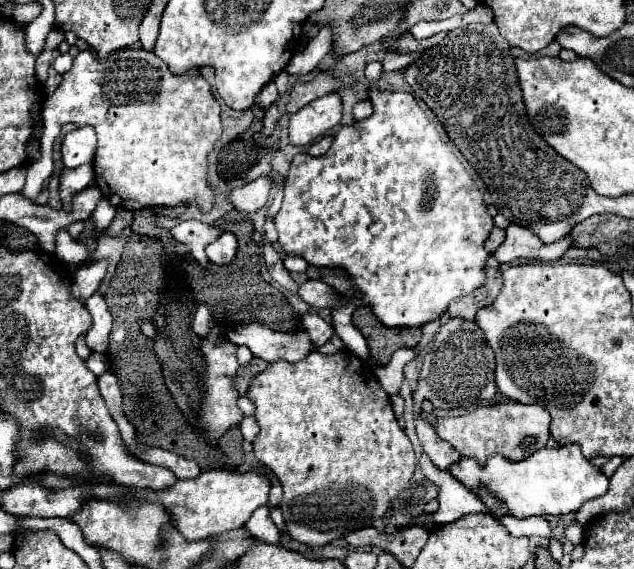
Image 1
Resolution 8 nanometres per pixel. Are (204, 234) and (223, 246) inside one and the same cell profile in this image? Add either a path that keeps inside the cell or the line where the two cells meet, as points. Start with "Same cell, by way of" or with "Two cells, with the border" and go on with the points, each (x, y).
Two cells, with the border (209, 262), (209, 259), (207, 258), (205, 252), (206, 247), (208, 247), (210, 243), (213, 243), (224, 232), (224, 229)

